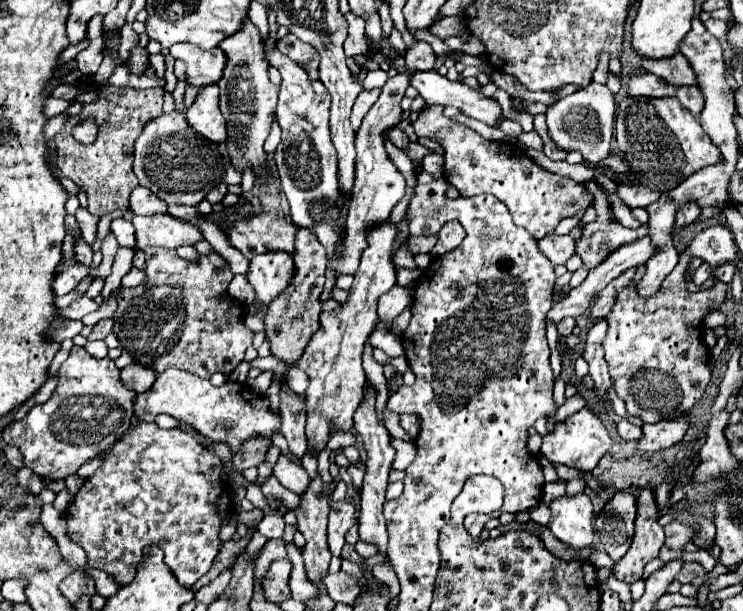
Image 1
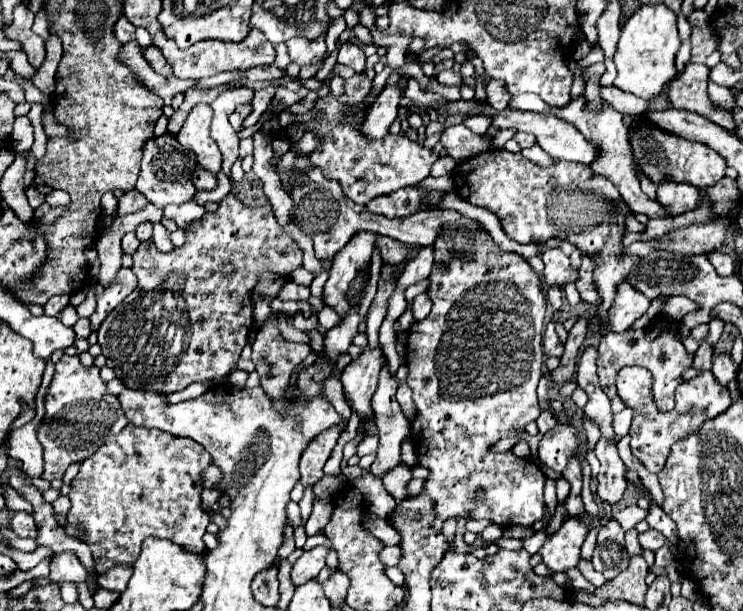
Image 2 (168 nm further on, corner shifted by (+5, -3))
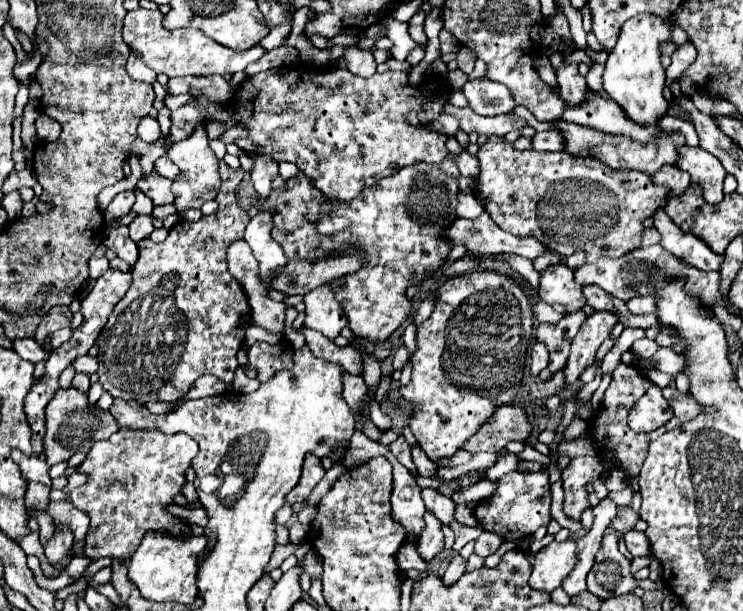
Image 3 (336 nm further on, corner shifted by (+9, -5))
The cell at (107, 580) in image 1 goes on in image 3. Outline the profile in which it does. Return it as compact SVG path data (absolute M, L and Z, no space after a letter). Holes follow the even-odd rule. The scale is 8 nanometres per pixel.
M28 481L25 495L25 504L28 513L32 515L39 509L45 509L48 506L48 495L50 495L50 487L46 487L42 483Z

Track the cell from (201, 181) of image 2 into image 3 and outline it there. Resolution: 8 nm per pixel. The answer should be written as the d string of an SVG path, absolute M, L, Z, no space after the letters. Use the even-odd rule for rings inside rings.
M160 157L158 161L156 161L156 171L162 175L162 177L168 177L168 179L178 179L178 167L174 165L174 163L170 163L170 159L168 157Z

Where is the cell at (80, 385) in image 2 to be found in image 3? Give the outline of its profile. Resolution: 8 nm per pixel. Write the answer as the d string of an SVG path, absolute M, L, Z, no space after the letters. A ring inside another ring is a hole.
M60 387L46 407L46 435L42 439L46 463L54 465L68 461L74 453L86 453L94 441L108 439L116 431L118 431L116 419L98 405L90 405L86 393L74 387L66 387L66 389Z

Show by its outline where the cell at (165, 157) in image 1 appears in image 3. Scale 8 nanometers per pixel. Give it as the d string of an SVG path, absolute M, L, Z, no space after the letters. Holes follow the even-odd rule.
M156 169L150 175L140 177L140 181L136 183L136 189L140 189L144 195L148 195L154 201L154 205L174 203L172 181L170 179L164 179L162 175L158 175Z

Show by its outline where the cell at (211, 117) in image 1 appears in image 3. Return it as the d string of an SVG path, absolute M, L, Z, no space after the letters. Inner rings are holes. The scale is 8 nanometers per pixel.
M196 127L192 135L186 139L180 139L174 143L174 147L168 149L168 159L174 161L180 167L180 177L174 181L174 205L178 211L186 211L190 207L200 209L204 201L210 201L220 191L220 175L218 175L218 159L214 151L208 145L208 135L204 127Z

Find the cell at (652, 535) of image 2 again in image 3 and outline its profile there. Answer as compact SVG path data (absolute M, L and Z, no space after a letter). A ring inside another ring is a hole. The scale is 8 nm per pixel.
M632 529L632 531L628 531L624 535L624 541L626 541L626 549L634 557L642 557L642 555L644 557L650 557L652 555L652 551L650 551L650 539L648 539L648 535L644 531Z

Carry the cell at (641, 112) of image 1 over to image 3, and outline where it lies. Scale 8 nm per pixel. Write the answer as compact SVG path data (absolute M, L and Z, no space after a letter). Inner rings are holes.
M682 145L678 147L678 161L674 165L680 171L686 171L692 177L692 183L704 189L704 199L708 203L716 205L722 201L722 183L726 177L726 169L722 167L718 157L700 147Z

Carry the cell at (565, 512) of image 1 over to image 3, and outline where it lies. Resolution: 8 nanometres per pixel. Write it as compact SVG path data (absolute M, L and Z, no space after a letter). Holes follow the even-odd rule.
M566 539L562 543L552 541L536 553L536 563L530 575L530 587L540 591L554 591L562 585L562 579L576 567L576 539Z

